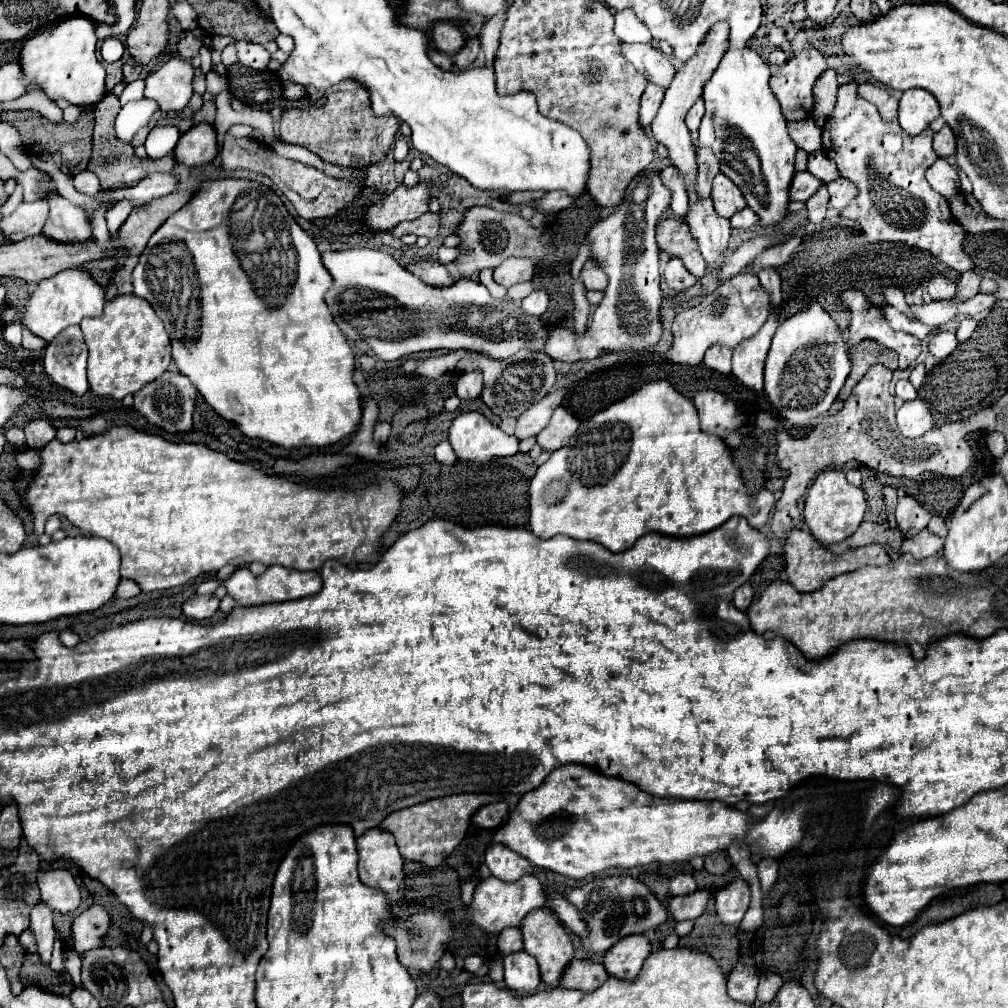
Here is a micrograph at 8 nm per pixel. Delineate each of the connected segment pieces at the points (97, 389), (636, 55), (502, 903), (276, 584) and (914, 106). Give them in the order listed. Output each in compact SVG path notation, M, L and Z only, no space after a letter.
M121 294L107 302L101 318L85 318L81 322L81 330L85 336L85 344L89 348L89 386L99 396L111 396L115 400L125 398L127 394L135 394L141 386L157 380L171 362L171 338L165 332L159 316L153 312L147 300L141 300L135 294Z
M621 42L621 52L637 70L641 70L641 74L649 82L655 82L655 84L661 84L663 88L669 88L671 78L675 74L675 68L673 68L669 56L659 52L659 48L655 48L653 44Z
M533 874L523 876L517 882L503 882L503 880L497 880L491 876L475 888L473 902L471 902L471 910L473 910L471 922L481 926L487 932L499 934L503 928L509 928L509 926L519 928L525 914L539 906L545 906L545 896L543 896L543 886L539 884L539 880Z
M269 566L257 578L247 568L239 568L239 570L233 572L231 578L227 578L225 582L217 582L217 584L223 584L227 588L227 592L233 596L233 600L235 600L235 604L239 608L297 600L297 598L305 598L305 596L317 594L323 588L323 580L321 580L319 572L301 572L301 570L293 570L285 568L285 566Z
M913 88L899 100L899 126L907 134L919 134L939 116L939 104L927 90Z

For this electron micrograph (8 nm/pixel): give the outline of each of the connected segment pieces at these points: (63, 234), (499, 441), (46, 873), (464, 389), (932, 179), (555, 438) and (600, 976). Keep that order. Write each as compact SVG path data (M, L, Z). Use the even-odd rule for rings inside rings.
M49 198L51 212L45 222L43 234L61 242L87 242L91 238L91 226L83 208L69 200Z
M481 412L459 414L449 428L449 442L459 460L489 462L495 456L517 454L519 440L491 424Z
M41 860L37 874L41 900L47 902L57 912L73 912L79 906L81 894L75 878L67 870L53 870L49 862Z
M475 370L469 374L461 374L461 378L455 384L455 394L461 400L477 398L481 394L481 388L483 388L483 376L481 376L481 370Z
M939 158L929 170L927 170L927 182L933 190L937 190L941 196L951 198L961 190L957 170L943 158Z
M559 406L553 416L551 416L551 422L541 430L541 434L537 436L537 444L543 448L543 450L557 450L557 448L563 448L571 436L577 432L579 428L579 420L565 408L565 406Z
M573 960L569 968L561 976L561 984L565 988L577 988L583 992L591 992L599 988L607 980L607 970L603 964L589 960Z

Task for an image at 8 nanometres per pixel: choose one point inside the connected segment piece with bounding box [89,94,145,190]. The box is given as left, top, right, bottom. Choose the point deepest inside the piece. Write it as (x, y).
(111, 160)

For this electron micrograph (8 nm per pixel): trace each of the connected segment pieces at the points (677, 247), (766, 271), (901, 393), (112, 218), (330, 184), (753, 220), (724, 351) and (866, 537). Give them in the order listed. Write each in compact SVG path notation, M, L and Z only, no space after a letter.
M667 218L656 228L656 241L659 248L663 248L671 256L679 256L685 268L695 276L701 278L705 274L705 260L697 252L697 242L693 240L689 226L677 218Z
M761 268L757 272L763 288L771 294L771 306L777 306L781 304L781 278L779 278L779 272L777 268Z
M899 380L897 386L895 386L895 394L901 400L915 400L917 398L917 390L909 384L909 380Z
M119 202L119 204L115 204L113 208L107 210L105 218L107 218L107 226L109 226L109 232L112 235L119 230L119 226L125 222L125 218L129 216L131 210L133 210L131 202Z
M225 136L223 146L221 146L221 164L227 170L235 170L235 168L247 168L253 172L261 172L274 182L278 189L287 197L287 200L295 206L297 214L301 218L313 220L313 218L327 218L327 216L335 216L341 208L347 208L355 196L359 194L359 190L365 186L365 182L357 182L357 184L349 184L343 180L335 180L325 176L323 172L305 166L301 162L295 160L287 160L277 156L271 148L263 146L261 142L253 140L253 138L231 138Z
M747 206L747 208L743 208L741 212L737 212L733 218L731 218L731 226L733 228L751 228L751 226L755 226L757 224L757 214Z
M713 346L705 352L703 364L715 372L729 374L731 372L731 350L725 346Z
M863 522L853 536L849 536L847 540L843 540L839 544L825 546L825 548L829 548L835 554L841 554L841 552L845 552L849 548L877 542L877 544L891 544L895 548L895 552L901 556L903 554L903 550L901 550L903 540L905 540L905 536L897 528L885 528L885 526L875 524L875 522Z

